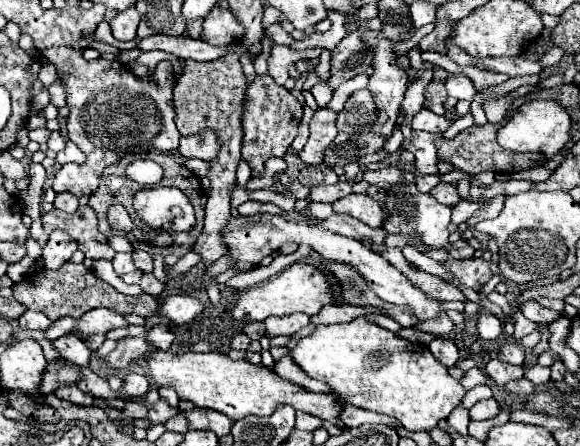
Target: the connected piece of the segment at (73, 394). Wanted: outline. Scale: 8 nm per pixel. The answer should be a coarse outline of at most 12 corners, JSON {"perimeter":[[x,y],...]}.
{"perimeter":[[60,386],[56,396],[60,400],[92,406],[92,394],[78,386]]}

